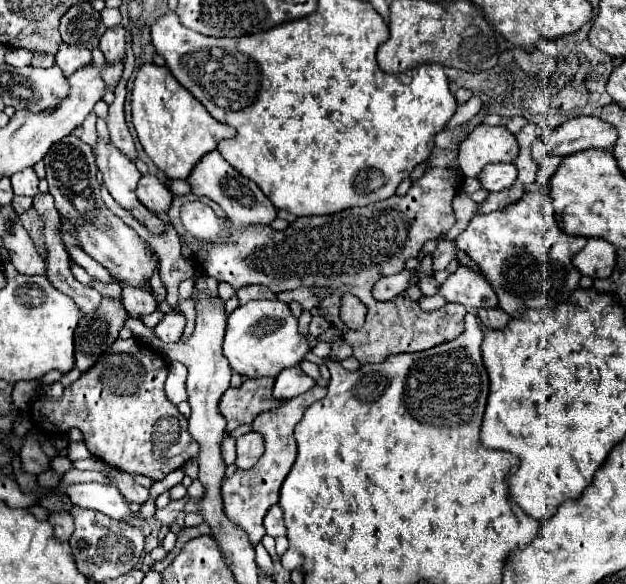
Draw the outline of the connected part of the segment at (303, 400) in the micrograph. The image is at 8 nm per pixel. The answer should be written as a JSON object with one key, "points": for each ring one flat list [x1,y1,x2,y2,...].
{"points":[[312,387,310,391,294,397,294,399,288,399,282,407,274,409,274,411,266,411,262,415,258,415,252,423,252,429,262,433,264,435,264,441,266,441,266,451,264,455,260,457,258,465,244,471,244,469,238,469,232,477,226,477,224,483,222,483,222,499,224,499,224,511,228,515,230,521,234,521,238,527,242,527,246,533,248,533,248,539,252,545,260,543,262,537,266,535,264,531,264,525,262,525,262,519,264,515,268,513,268,509,272,505,278,503,280,499,280,487,286,479,286,475,290,473,294,461,296,461,296,439,294,439,294,427,296,423,302,419,304,411,314,403,314,401,320,401,324,395,326,395,326,387]]}

